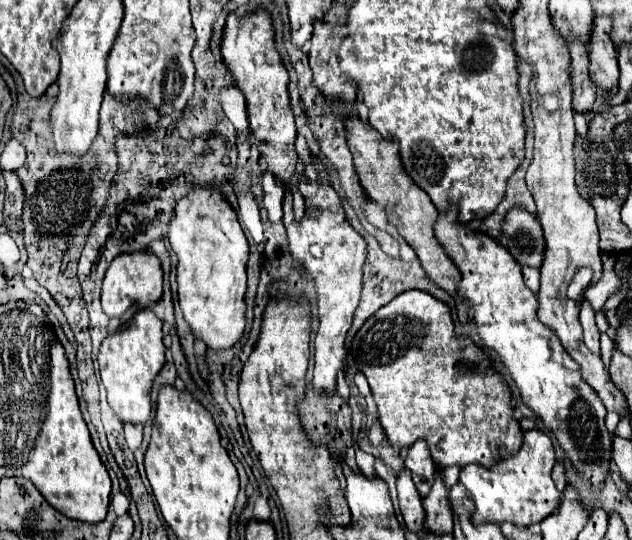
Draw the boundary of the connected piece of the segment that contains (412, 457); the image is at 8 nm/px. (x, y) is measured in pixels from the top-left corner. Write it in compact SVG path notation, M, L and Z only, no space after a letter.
M418 440L408 450L408 456L406 456L404 464L412 472L412 480L414 480L416 488L418 488L420 496L424 498L430 492L430 488L432 488L434 472L436 472L436 466L434 466L430 450L428 450L428 444L424 440Z

